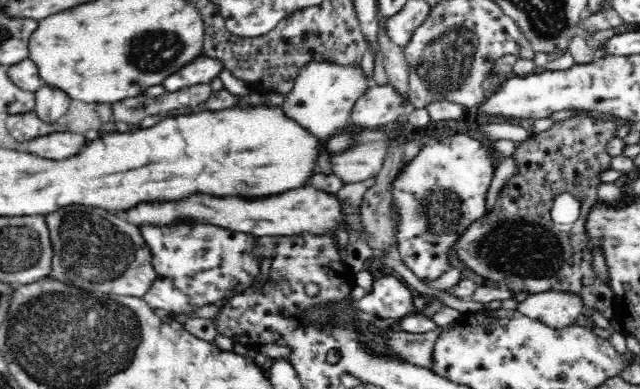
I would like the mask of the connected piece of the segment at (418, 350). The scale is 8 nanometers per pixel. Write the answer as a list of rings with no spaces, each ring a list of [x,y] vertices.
[[[437,326],[435,332],[423,332],[423,334],[392,330],[392,333],[388,334],[387,352],[399,359],[433,370],[434,344],[437,335],[445,328],[447,327]]]

